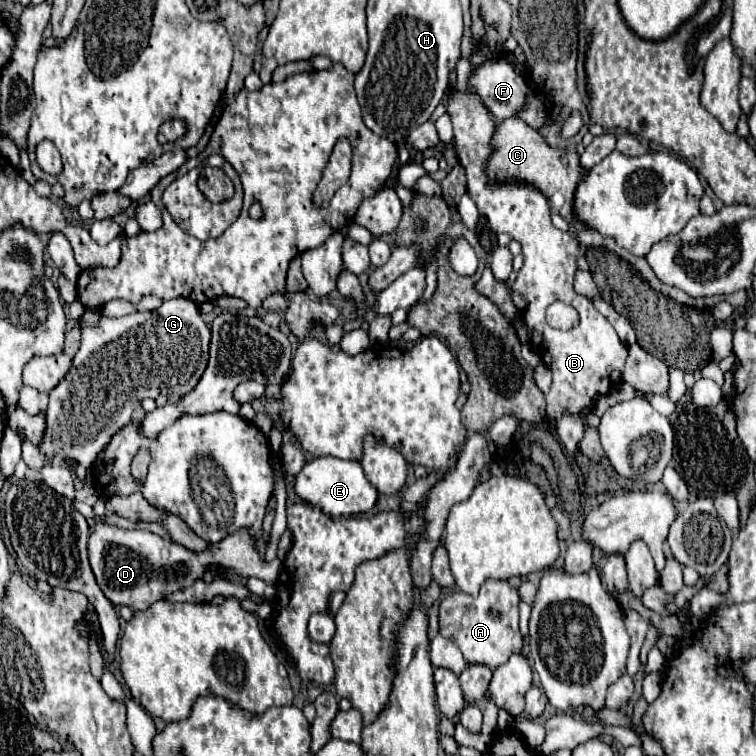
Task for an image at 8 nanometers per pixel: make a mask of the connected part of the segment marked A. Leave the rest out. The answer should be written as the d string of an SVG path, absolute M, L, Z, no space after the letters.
M487 579L477 597L471 597L459 589L445 595L439 605L439 633L461 649L467 663L483 663L491 669L499 667L511 653L519 653L523 647L519 633L517 589L503 579Z

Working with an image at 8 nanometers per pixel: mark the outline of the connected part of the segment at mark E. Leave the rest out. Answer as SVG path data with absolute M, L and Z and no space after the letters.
M331 455L307 461L307 465L295 477L295 493L303 501L323 509L333 517L353 517L369 513L379 501L379 491L369 483L359 461L343 461Z

